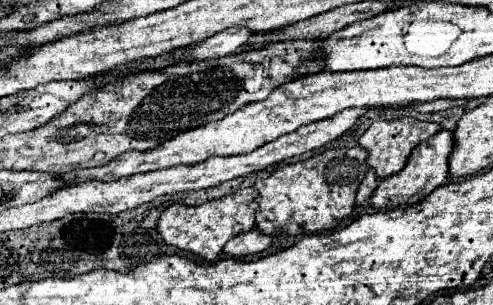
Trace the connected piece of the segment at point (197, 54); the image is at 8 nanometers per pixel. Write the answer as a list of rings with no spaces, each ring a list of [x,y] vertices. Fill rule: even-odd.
[[[234,26],[232,30],[222,30],[220,34],[192,46],[190,60],[212,60],[212,58],[234,54],[242,44],[248,42],[252,34],[254,34],[252,30],[244,30],[240,26]]]

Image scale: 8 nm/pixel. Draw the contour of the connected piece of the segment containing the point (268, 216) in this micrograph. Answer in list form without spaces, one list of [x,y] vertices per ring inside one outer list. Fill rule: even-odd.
[[[362,146],[332,148],[302,162],[284,164],[272,176],[258,180],[256,230],[282,240],[338,226],[338,222],[348,218],[354,210],[356,190],[368,170],[366,156],[368,154]]]

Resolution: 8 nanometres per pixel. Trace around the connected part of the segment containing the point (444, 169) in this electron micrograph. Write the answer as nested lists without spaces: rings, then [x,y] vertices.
[[[440,130],[436,136],[432,136],[430,140],[418,144],[412,154],[408,164],[404,166],[402,172],[384,178],[378,188],[374,190],[370,204],[376,210],[382,208],[392,208],[392,206],[408,206],[408,204],[416,204],[422,202],[422,198],[426,198],[432,190],[436,190],[438,186],[448,182],[448,154],[452,152],[454,146],[454,134],[448,130]]]

